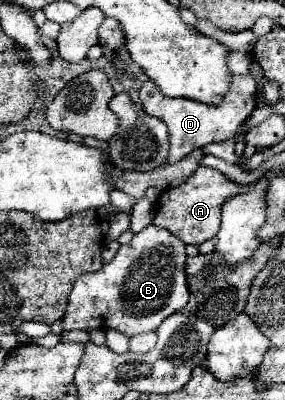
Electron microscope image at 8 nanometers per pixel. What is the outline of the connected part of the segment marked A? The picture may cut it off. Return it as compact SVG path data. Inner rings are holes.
M199 167L187 183L175 187L175 189L165 189L161 197L157 199L157 209L155 209L155 219L153 223L171 231L173 235L181 237L185 243L199 245L211 237L217 235L219 223L221 223L221 205L231 197L245 191L245 185L237 185L231 179L227 179L223 173L211 167Z

